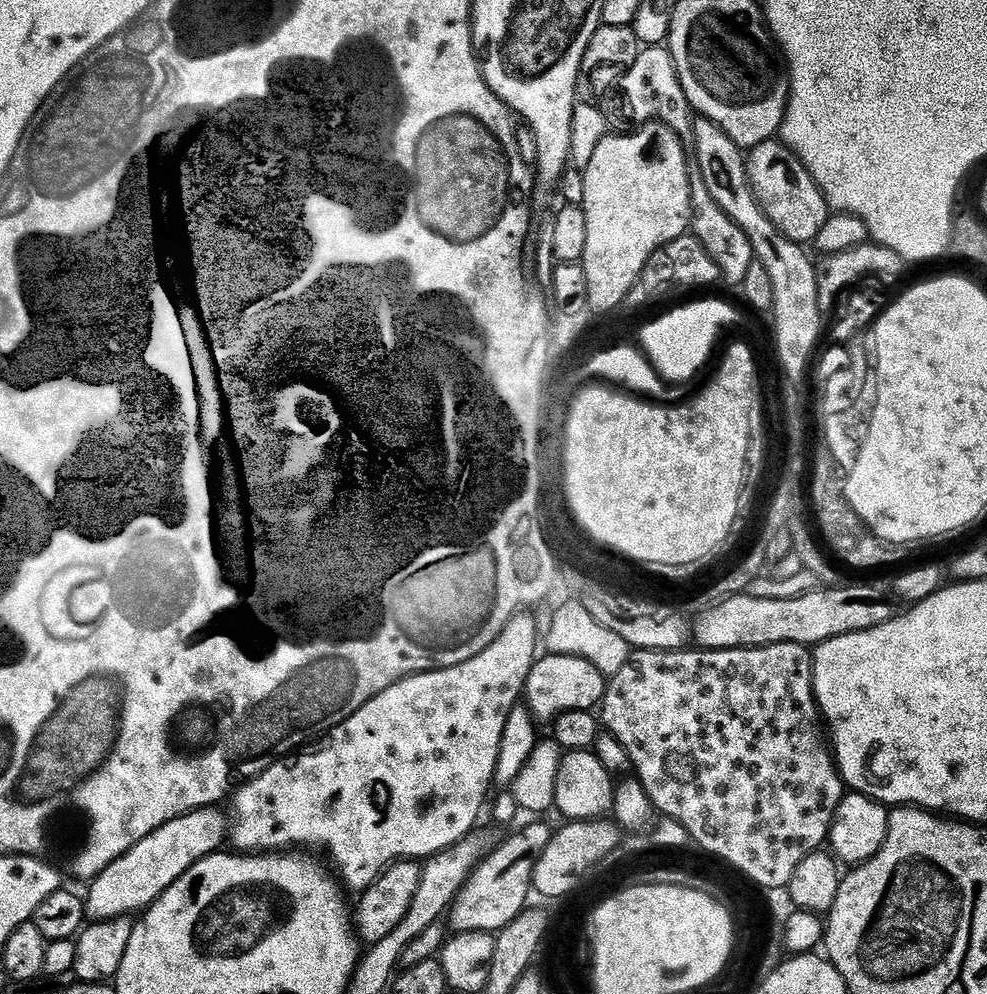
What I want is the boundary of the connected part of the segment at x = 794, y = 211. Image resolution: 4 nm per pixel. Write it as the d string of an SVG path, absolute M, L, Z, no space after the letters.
M779 139L767 140L751 149L746 160L746 171L756 201L772 219L774 226L778 226L786 238L801 246L807 245L807 240L808 243L815 241L818 230L822 230L828 220L830 209L824 200L824 193L796 153Z

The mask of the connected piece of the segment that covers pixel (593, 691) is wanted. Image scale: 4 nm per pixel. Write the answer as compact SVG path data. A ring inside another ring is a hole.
M548 654L537 659L528 675L528 682L522 692L528 701L526 707L537 721L555 722L564 712L586 712L603 701L606 691L606 676L581 656Z

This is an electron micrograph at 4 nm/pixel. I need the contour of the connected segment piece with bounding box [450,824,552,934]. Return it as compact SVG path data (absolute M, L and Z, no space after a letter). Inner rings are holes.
M542 824L530 825L522 834L518 834L508 839L496 852L492 851L473 869L467 883L462 887L461 892L453 901L450 910L452 924L455 931L461 932L479 932L486 931L490 934L501 931L507 924L515 921L527 907L526 900L532 888L533 859L535 854L540 853L546 843L552 837L551 831Z

